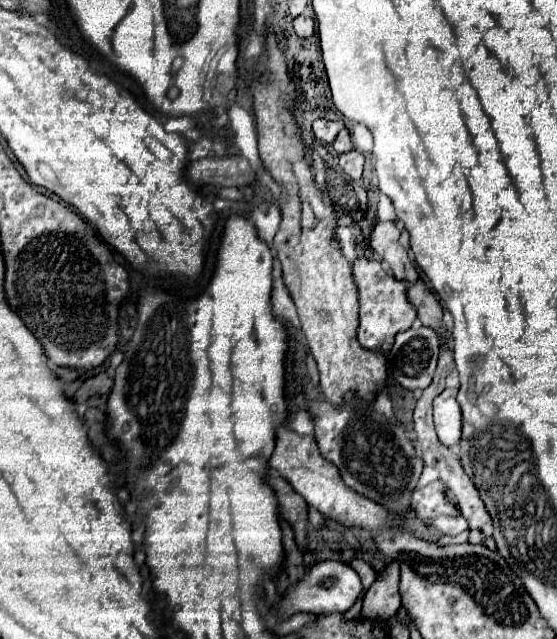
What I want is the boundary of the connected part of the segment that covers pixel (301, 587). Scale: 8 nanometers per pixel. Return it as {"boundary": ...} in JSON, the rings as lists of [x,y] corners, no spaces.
{"boundary":[[[323,560],[317,562],[305,576],[301,582],[297,582],[295,586],[291,586],[287,590],[287,594],[283,596],[279,606],[273,606],[271,612],[275,616],[281,614],[295,614],[295,612],[313,612],[313,614],[345,614],[349,608],[355,606],[357,600],[363,598],[363,584],[359,574],[345,562],[339,560]]]}

